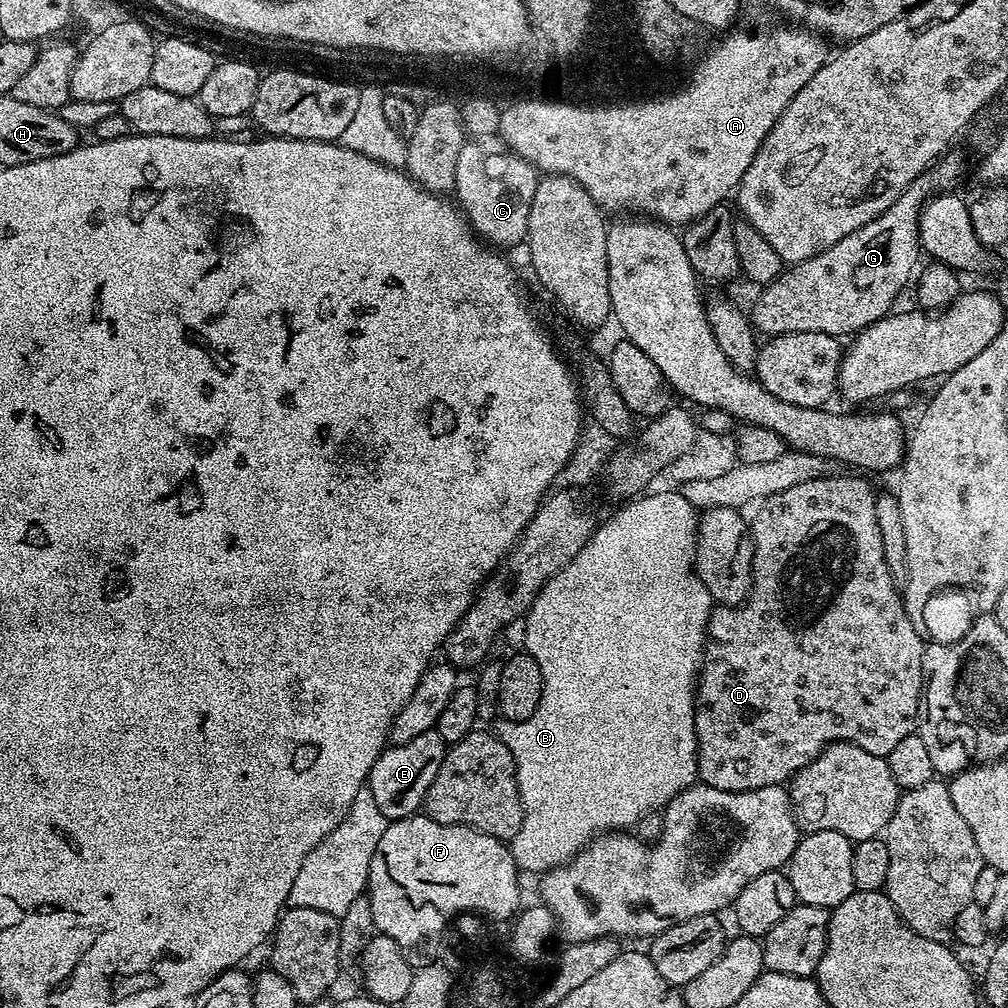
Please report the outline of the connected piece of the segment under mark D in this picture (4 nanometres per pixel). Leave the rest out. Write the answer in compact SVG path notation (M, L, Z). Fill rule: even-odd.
M840 475L798 482L798 486L790 486L790 490L769 496L755 509L756 517L750 520L752 588L743 604L713 607L708 618L706 647L696 682L696 770L703 783L718 790L745 792L762 790L762 786L787 785L796 773L814 762L824 748L838 740L848 740L854 746L862 746L862 750L870 754L887 758L890 750L894 750L902 738L917 731L922 716L925 682L922 654L926 640L918 634L918 630L914 630L914 622L910 622L904 609L901 589L887 568L882 537L875 517L877 493L872 492L866 481L859 480L856 476Z

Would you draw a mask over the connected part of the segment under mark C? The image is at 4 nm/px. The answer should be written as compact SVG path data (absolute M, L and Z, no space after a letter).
M499 135L477 136L464 143L458 154L457 169L454 170L454 200L460 211L464 213L464 218L472 227L472 231L480 237L483 243L500 250L508 250L504 248L518 243L519 240L521 243L526 237L527 218L537 181L537 169L526 163L521 156L515 155Z

